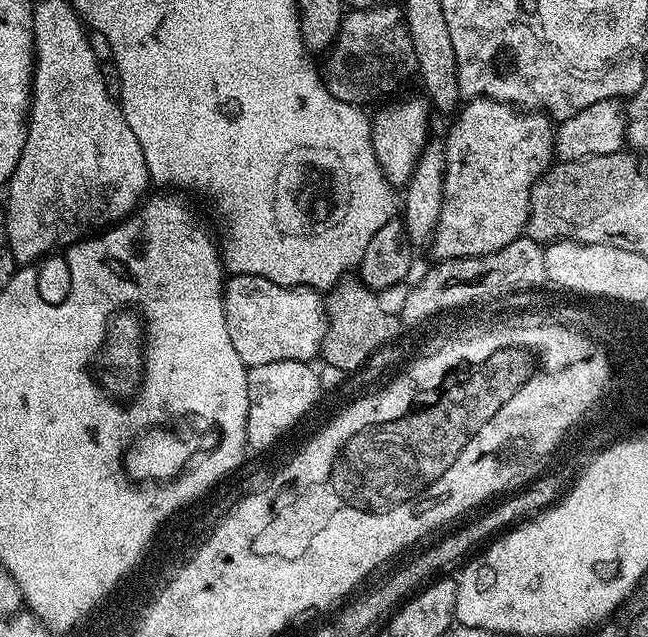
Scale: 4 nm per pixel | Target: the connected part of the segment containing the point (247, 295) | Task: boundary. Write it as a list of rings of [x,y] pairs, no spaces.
[[[229,275],[224,286],[226,328],[230,330],[230,342],[234,342],[238,358],[242,358],[248,368],[283,360],[312,362],[312,352],[316,351],[316,345],[320,344],[321,332],[324,332],[324,318],[320,315],[319,306],[321,300],[321,293],[314,288],[287,288],[285,284],[270,282],[261,276]]]

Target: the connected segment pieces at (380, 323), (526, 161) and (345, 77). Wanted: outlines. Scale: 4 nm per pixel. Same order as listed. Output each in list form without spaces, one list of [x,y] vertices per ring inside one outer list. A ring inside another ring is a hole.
[[[345,278],[327,293],[332,299],[332,336],[328,339],[328,358],[324,363],[332,360],[330,366],[339,364],[341,368],[355,367],[381,340],[396,332],[396,320],[386,318],[380,310],[380,305],[376,304],[376,293],[371,290],[356,292],[356,288],[358,284],[355,279]]]
[[[473,96],[465,104],[448,137],[442,140],[446,170],[436,233],[430,241],[437,261],[485,256],[494,250],[502,250],[502,246],[510,246],[510,242],[525,235],[532,187],[554,163],[554,124],[545,113],[521,110],[485,96]]]
[[[377,2],[372,8],[351,9],[323,60],[324,84],[330,94],[334,94],[334,98],[342,98],[342,102],[369,106],[396,94],[391,92],[398,91],[411,76],[417,75],[414,42],[403,7],[399,3]]]

